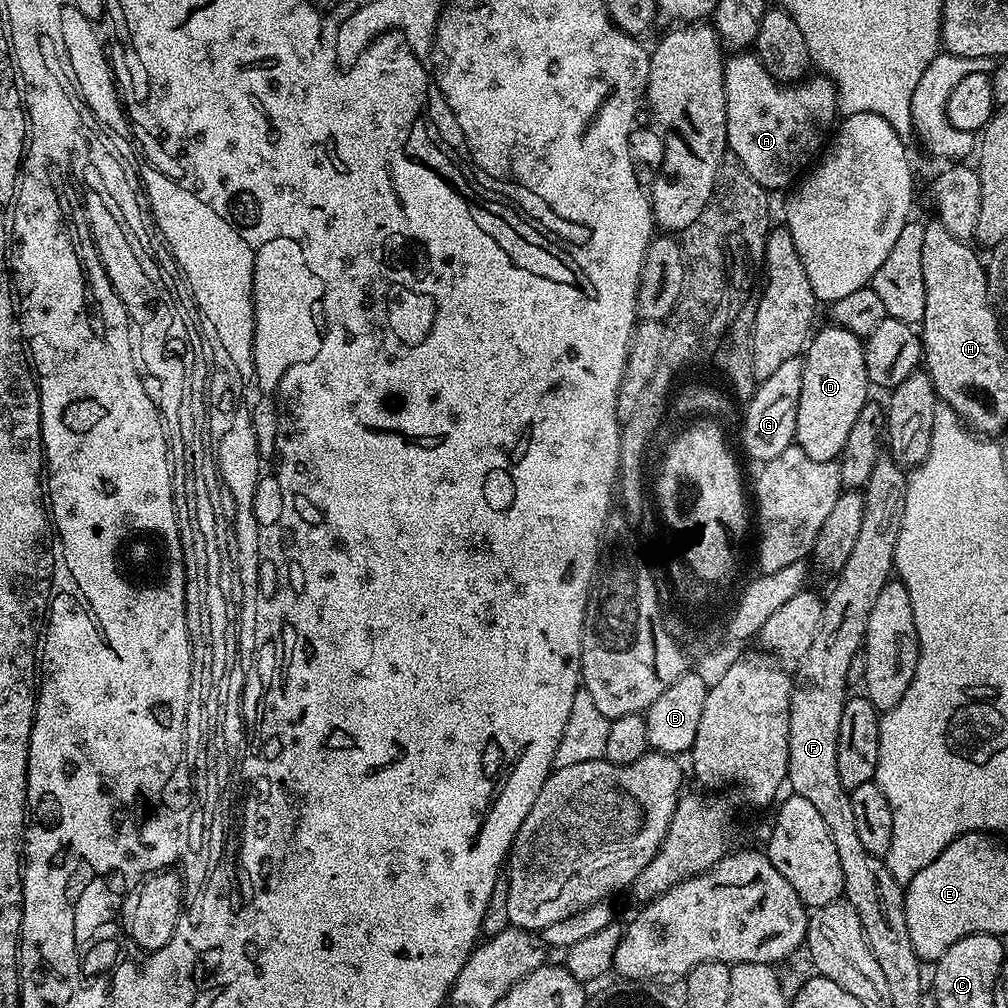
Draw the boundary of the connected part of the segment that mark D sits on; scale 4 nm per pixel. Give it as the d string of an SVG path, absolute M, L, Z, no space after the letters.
M827 326L815 333L806 345L803 353L804 369L802 370L802 394L798 394L798 410L796 411L795 447L806 450L808 460L836 460L846 446L846 438L850 438L850 430L854 427L854 418L862 410L864 404L869 403L870 383L866 372L866 358L864 357L865 341L850 330Z

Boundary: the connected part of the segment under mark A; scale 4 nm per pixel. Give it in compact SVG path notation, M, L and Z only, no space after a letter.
M748 50L737 51L732 57L729 55L725 59L724 89L728 152L736 155L735 163L748 172L750 178L754 178L754 182L761 184L765 190L784 188L804 167L807 169L821 155L825 147L824 139L827 138L828 131L830 136L837 123L836 88L827 76L812 74L799 82L781 82L774 79L766 70L766 66L762 66L760 59Z

